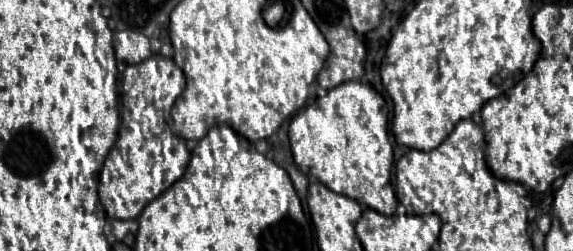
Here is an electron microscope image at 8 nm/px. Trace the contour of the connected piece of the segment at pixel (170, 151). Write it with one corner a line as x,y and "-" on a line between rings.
153,54
151,58
143,60
141,64
127,66
121,76
123,86
123,110
121,110
121,126
119,126
119,140
115,144
115,150
107,156
103,168
99,174
98,195
107,216
113,220
127,220
137,218
139,212
174,184
183,176
191,153
185,140
174,135
167,125
167,112
171,110
173,102
185,88
185,76
183,70
177,68
177,64
171,58
165,58
161,54

